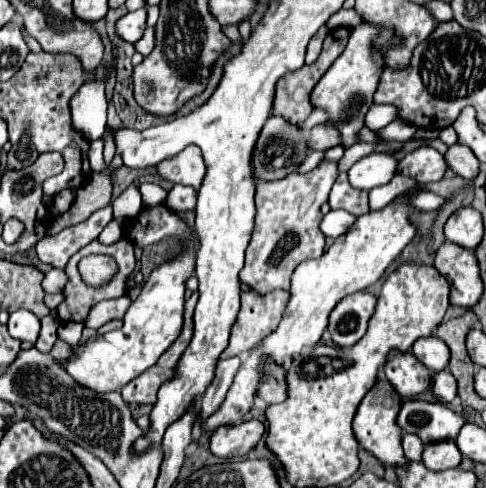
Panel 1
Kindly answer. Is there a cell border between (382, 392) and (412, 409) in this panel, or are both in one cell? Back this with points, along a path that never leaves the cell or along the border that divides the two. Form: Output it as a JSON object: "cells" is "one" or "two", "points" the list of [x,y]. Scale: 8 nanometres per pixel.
{"cells":"two","points":[[402,433],[401,428],[398,427],[396,419],[399,410],[401,409],[401,404],[403,400]]}

